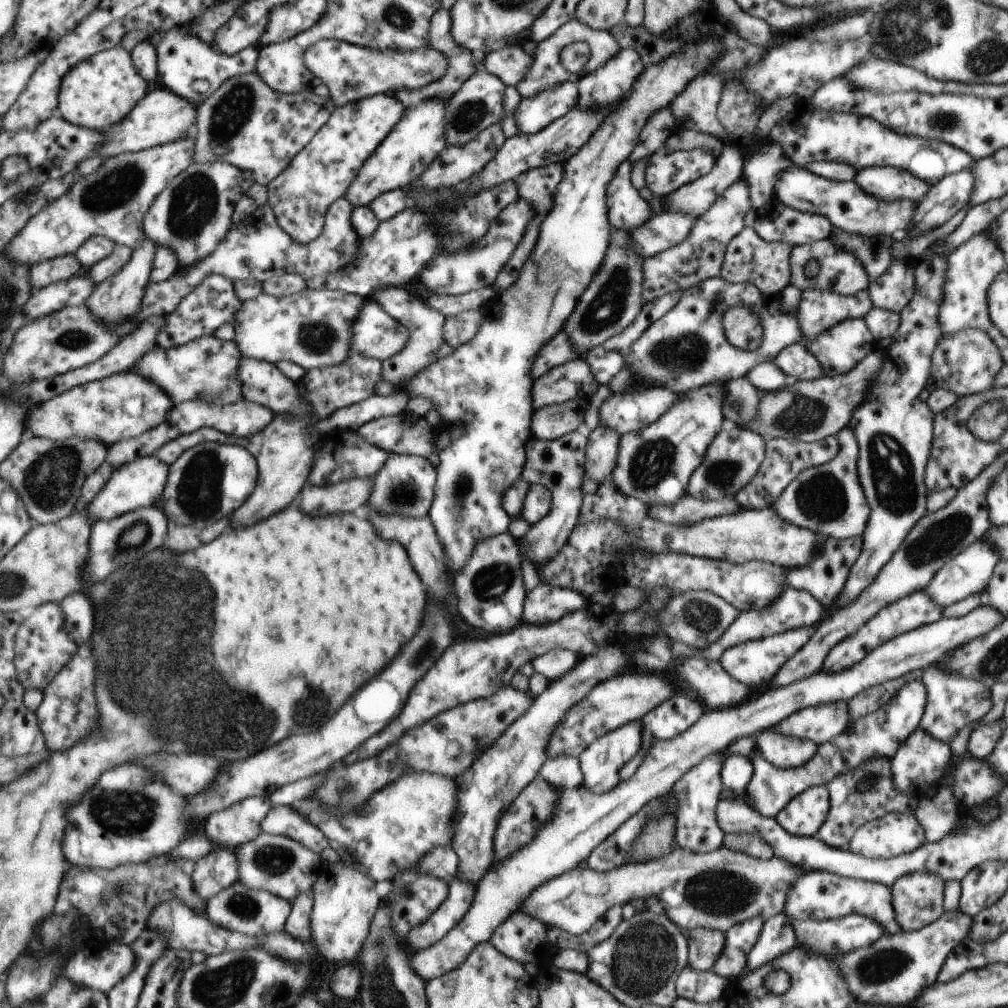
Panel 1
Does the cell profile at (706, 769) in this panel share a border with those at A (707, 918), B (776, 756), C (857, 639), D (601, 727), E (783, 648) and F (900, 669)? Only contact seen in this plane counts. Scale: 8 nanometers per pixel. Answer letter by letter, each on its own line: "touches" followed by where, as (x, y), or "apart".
A: touches (696, 852)
B: apart
C: apart
D: apart
E: apart
F: touches (690, 767)

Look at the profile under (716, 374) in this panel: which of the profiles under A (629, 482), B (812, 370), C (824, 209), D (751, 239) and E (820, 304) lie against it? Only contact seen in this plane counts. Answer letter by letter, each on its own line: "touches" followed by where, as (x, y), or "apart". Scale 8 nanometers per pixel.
A: touches (699, 387)
B: touches (785, 347)
C: apart
D: touches (750, 283)
E: touches (798, 326)

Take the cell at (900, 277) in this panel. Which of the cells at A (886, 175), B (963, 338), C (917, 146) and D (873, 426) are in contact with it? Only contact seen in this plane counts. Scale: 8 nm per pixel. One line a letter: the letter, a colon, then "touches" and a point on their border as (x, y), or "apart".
A: apart
B: apart
C: apart
D: touches (915, 287)

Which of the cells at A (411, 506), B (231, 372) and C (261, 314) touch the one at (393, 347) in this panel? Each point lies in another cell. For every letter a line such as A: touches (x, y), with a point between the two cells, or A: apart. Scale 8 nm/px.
A: apart
B: apart
C: touches (354, 325)

